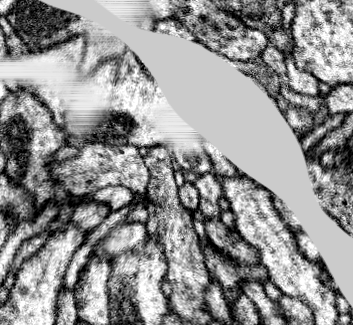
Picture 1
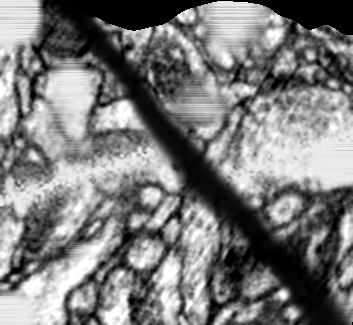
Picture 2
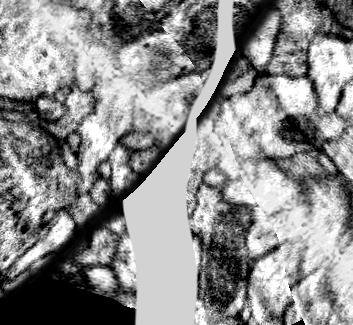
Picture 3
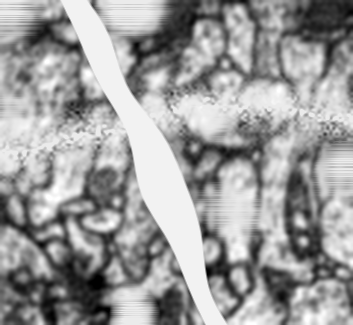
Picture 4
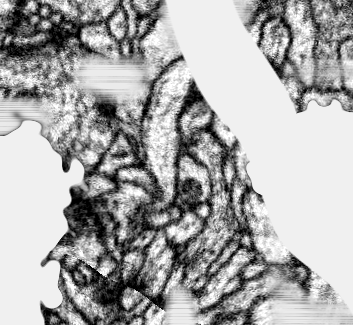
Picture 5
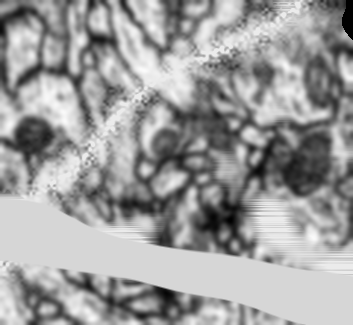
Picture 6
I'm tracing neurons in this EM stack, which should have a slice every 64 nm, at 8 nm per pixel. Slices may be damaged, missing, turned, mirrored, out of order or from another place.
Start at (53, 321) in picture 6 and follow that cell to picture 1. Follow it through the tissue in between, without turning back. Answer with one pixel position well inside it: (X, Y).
(92, 292)

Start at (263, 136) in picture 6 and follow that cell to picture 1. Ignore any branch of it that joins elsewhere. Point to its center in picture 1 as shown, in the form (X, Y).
(345, 99)

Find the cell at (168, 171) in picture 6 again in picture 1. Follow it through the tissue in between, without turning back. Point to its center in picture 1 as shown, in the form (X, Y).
(189, 196)

